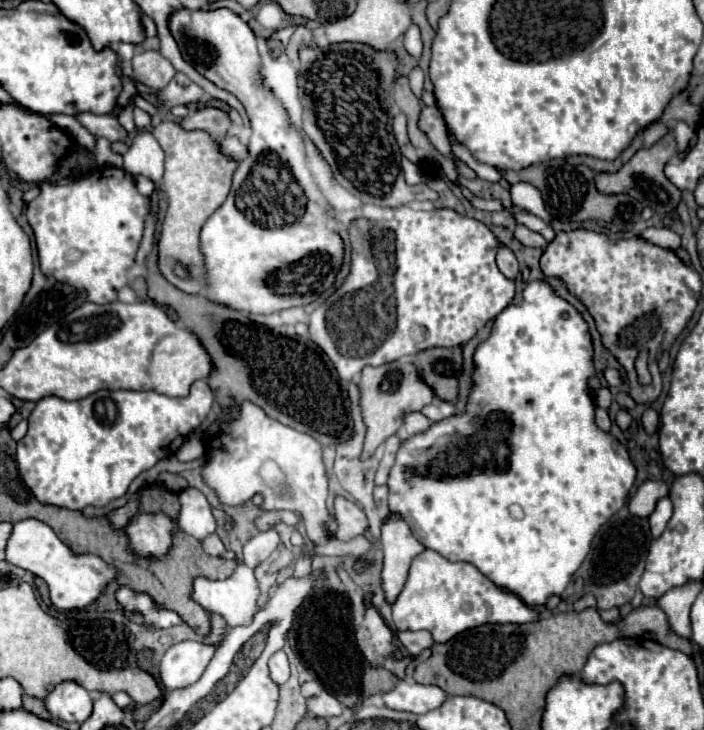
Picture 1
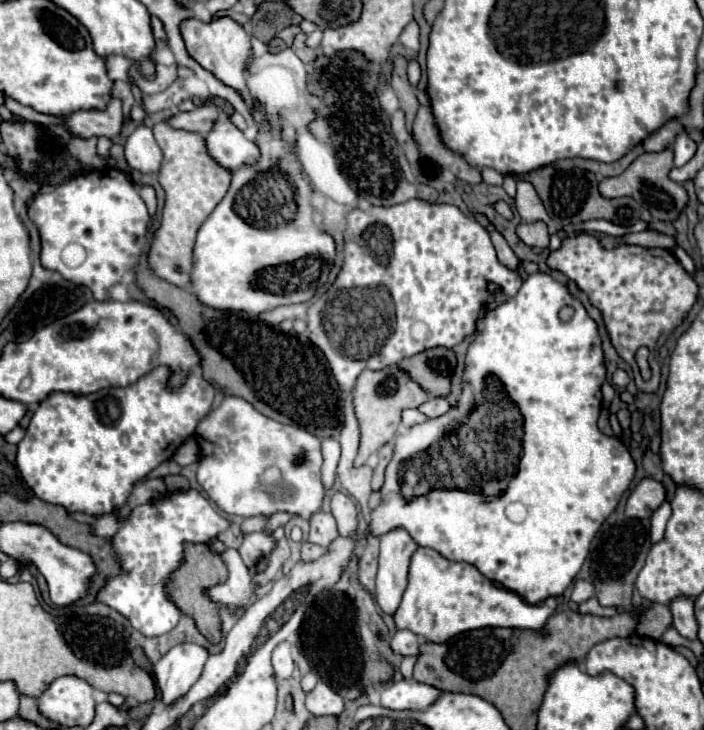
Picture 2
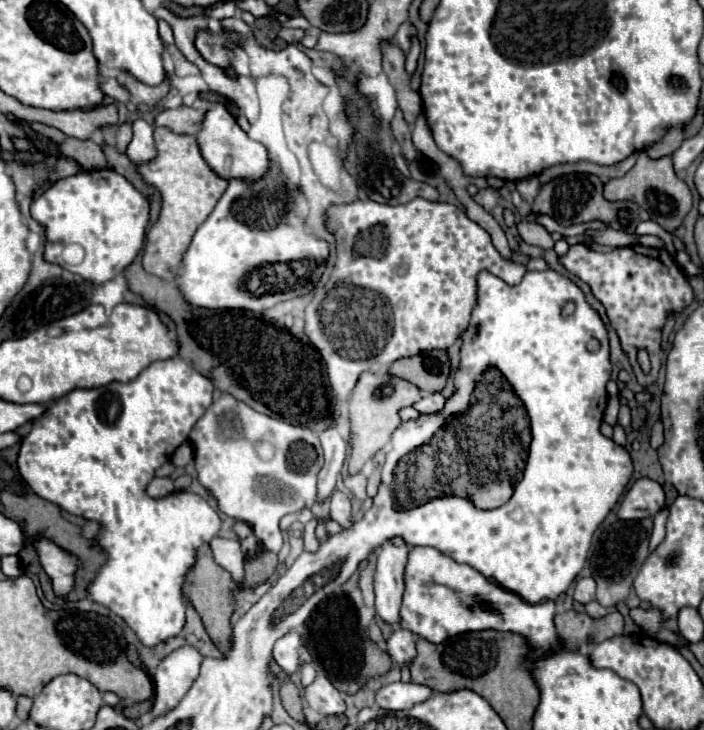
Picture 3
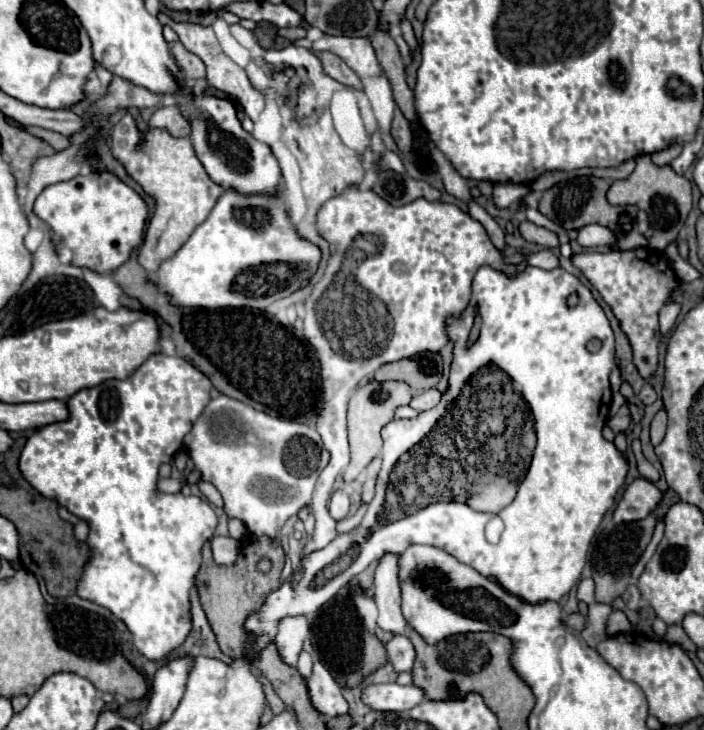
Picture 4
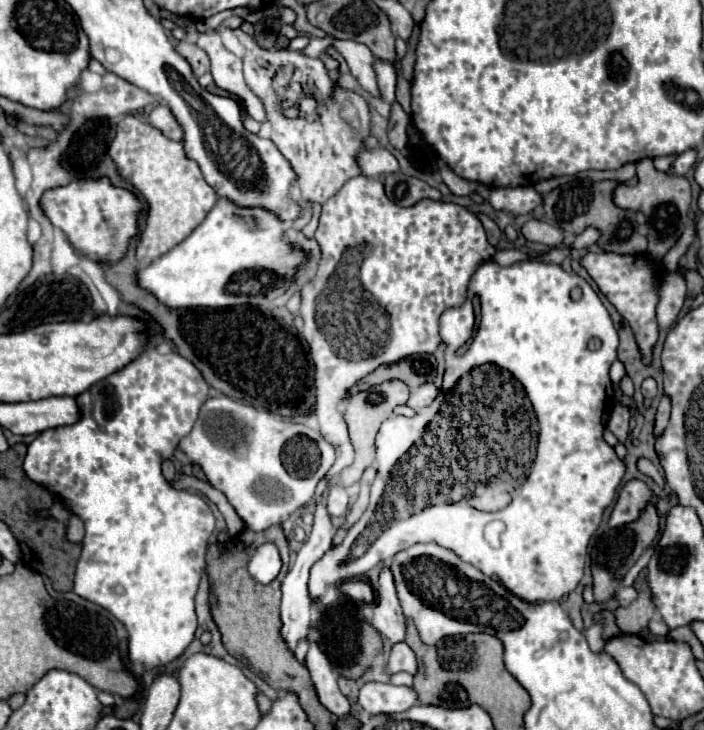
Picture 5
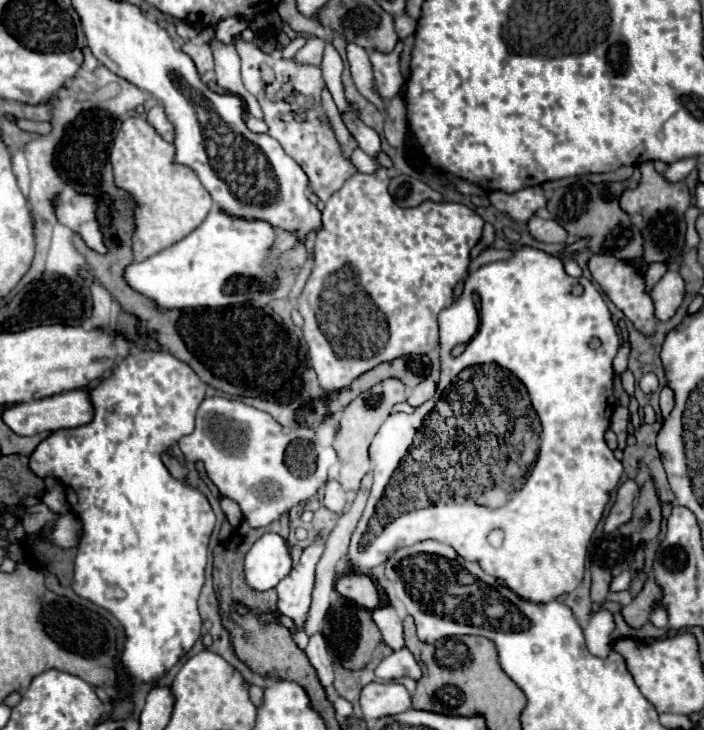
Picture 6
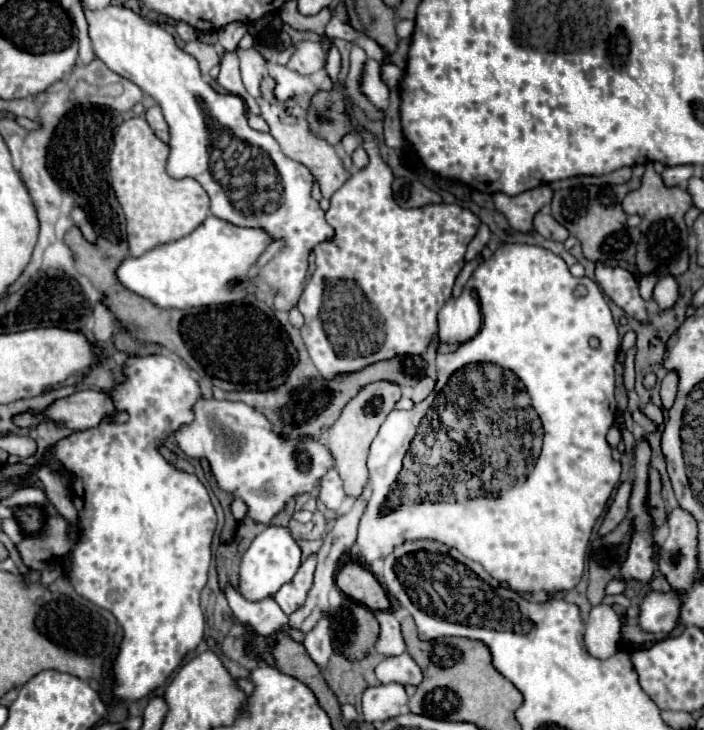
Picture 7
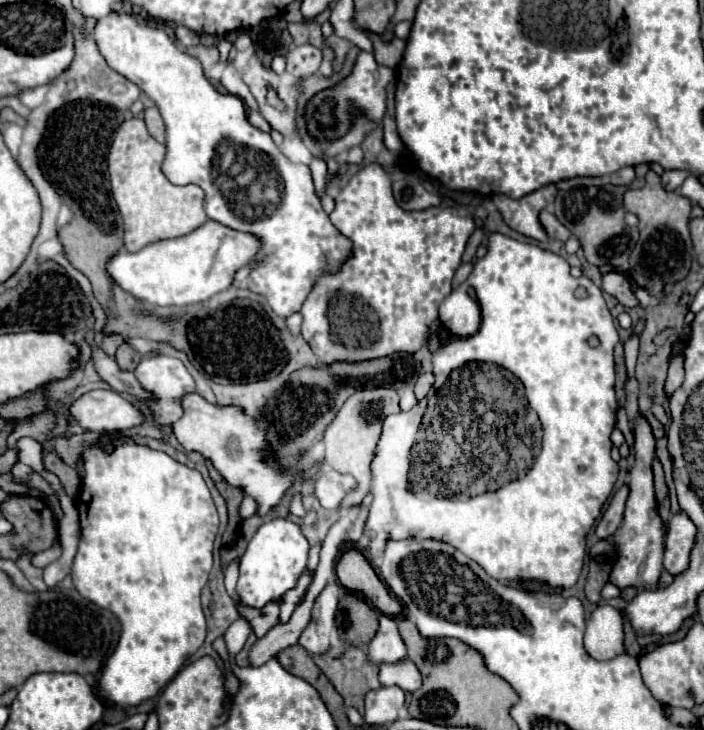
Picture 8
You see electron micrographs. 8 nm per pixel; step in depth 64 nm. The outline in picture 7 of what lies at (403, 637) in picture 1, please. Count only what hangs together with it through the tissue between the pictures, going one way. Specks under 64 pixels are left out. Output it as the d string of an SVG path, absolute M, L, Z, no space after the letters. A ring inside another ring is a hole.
M400 654L394 658L384 658L376 666L376 676L382 684L402 684L402 686L418 686L422 682L422 670L412 660L410 654Z

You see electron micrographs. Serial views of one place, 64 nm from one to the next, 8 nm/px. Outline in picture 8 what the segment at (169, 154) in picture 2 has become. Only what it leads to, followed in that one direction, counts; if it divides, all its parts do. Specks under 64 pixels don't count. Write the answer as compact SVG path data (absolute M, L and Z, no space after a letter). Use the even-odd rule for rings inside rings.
M134 116L126 122L120 124L120 128L116 130L110 154L108 154L108 174L110 174L110 190L112 190L112 198L118 204L118 210L122 214L122 222L124 222L124 246L128 252L138 252L140 248L144 248L146 244L152 244L156 240L166 240L166 238L178 238L184 234L190 234L192 230L200 228L208 216L204 212L204 192L198 186L174 186L172 182L168 182L168 178L162 174L160 166L166 154L166 146L156 142L146 126L142 116Z

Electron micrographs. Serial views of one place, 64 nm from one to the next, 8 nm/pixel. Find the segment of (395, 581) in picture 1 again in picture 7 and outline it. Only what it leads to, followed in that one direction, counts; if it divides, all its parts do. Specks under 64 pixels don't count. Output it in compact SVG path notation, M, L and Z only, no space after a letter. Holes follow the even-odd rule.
M378 610L376 620L380 622L380 636L376 640L376 652L390 658L390 656L400 656L406 652L404 638L400 632L400 622L390 610Z

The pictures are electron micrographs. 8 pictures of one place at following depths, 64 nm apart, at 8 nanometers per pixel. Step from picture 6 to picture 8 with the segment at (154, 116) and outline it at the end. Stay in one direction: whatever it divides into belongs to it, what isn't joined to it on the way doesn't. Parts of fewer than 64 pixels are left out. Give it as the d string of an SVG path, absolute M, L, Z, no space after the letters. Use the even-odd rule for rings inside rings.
M156 106L144 110L144 122L146 122L148 132L150 132L158 142L164 142L164 130L166 130L166 128L164 128L162 116L160 116L160 112L158 112Z

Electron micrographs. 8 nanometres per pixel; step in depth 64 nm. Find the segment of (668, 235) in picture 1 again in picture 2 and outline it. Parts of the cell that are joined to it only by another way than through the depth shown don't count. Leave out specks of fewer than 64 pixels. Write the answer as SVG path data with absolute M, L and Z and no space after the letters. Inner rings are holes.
M654 230L638 232L638 234L624 234L622 236L622 242L624 244L646 246L646 248L666 248L666 250L672 250L676 246L676 240L674 238L670 238L666 234L660 234L660 232L654 232Z

